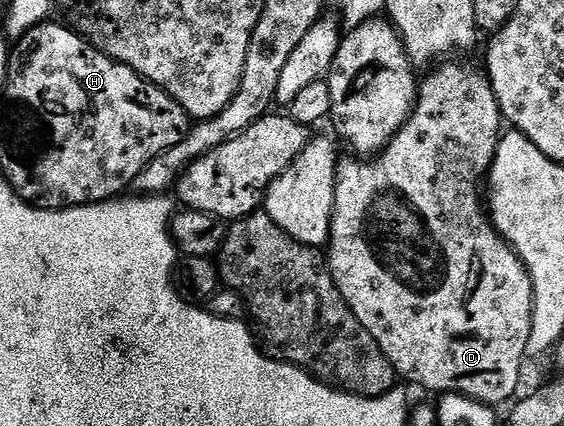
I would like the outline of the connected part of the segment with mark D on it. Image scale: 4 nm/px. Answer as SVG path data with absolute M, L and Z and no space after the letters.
M449 63L438 64L432 70L434 73L426 81L420 82L413 112L405 121L404 127L389 140L380 153L372 159L342 160L338 164L327 264L339 295L343 295L347 307L351 307L355 319L359 319L367 335L371 335L371 339L379 343L379 351L387 355L402 382L410 381L413 385L422 385L423 388L437 393L436 395L458 393L461 397L469 397L483 405L498 407L504 401L514 400L513 392L521 381L521 364L527 361L533 326L533 284L527 267L516 251L497 234L483 204L483 182L489 176L489 168L495 159L497 144L501 142L503 133L501 108L495 99L488 76L480 68L477 70L469 65L445 64Z

